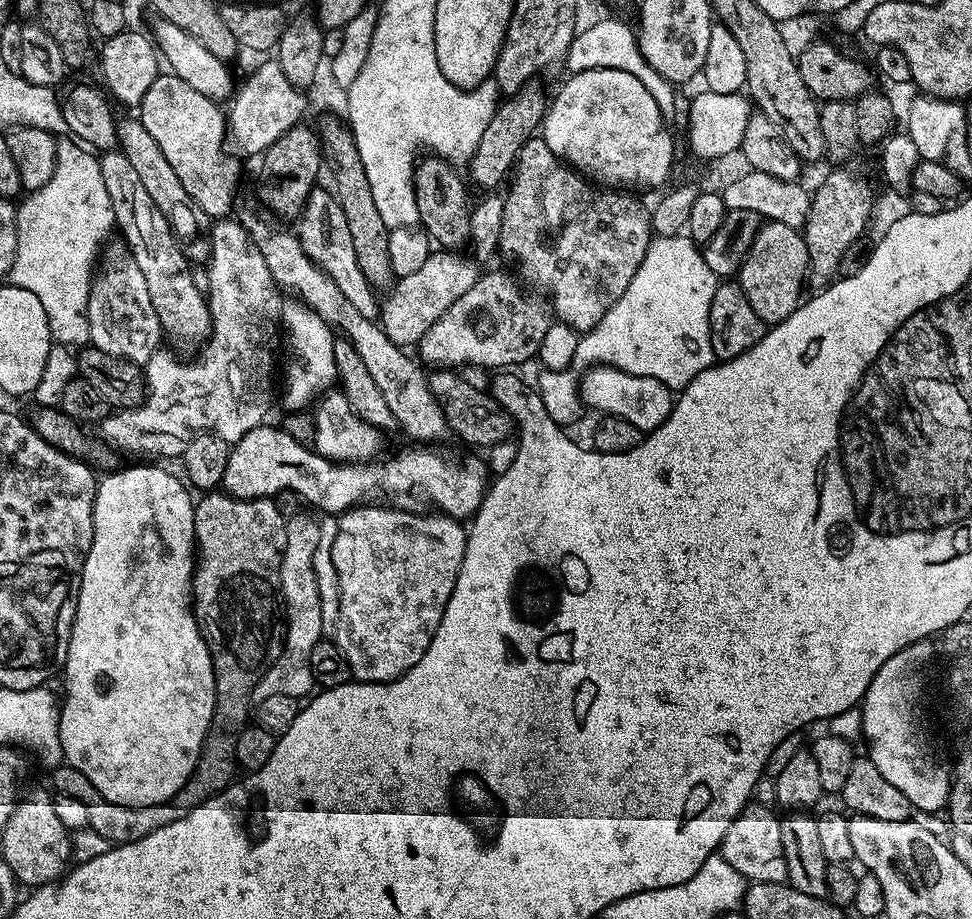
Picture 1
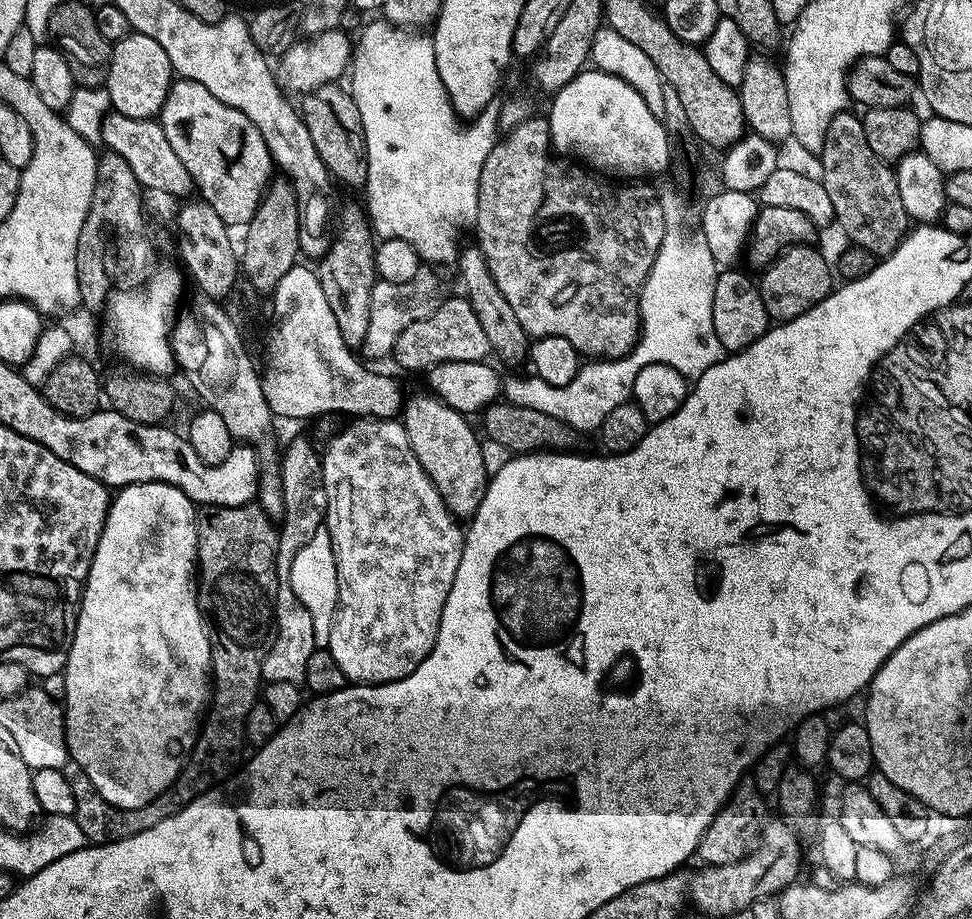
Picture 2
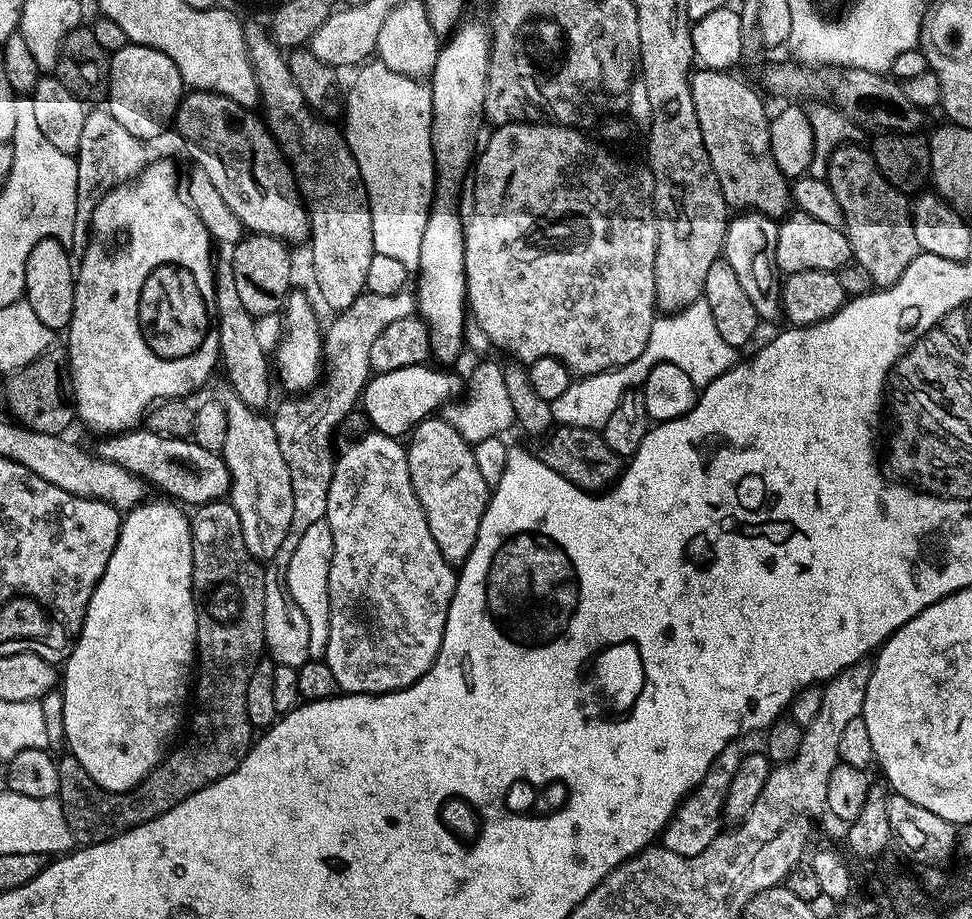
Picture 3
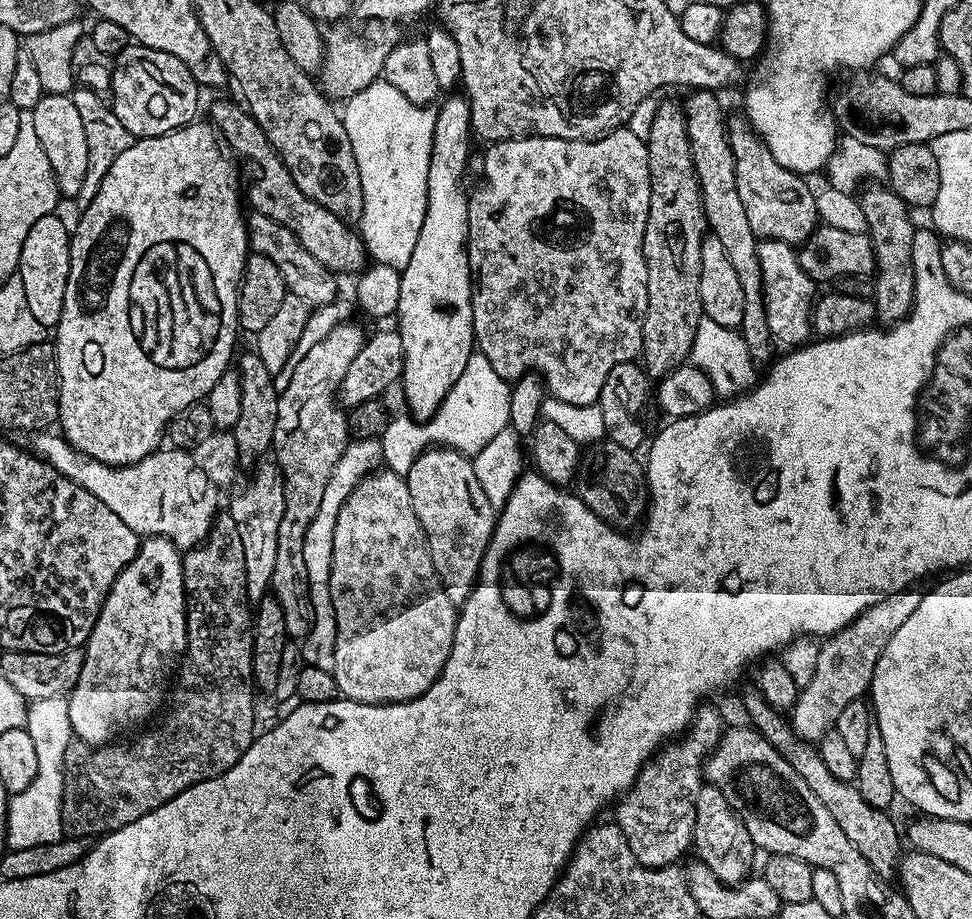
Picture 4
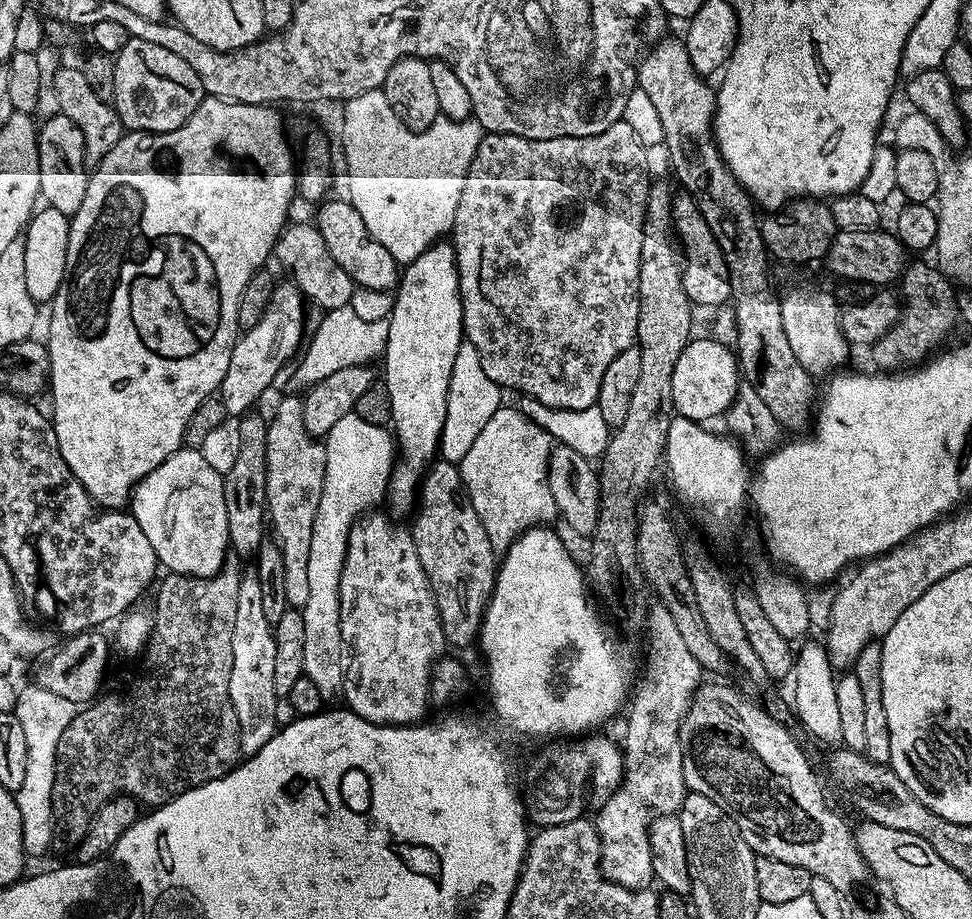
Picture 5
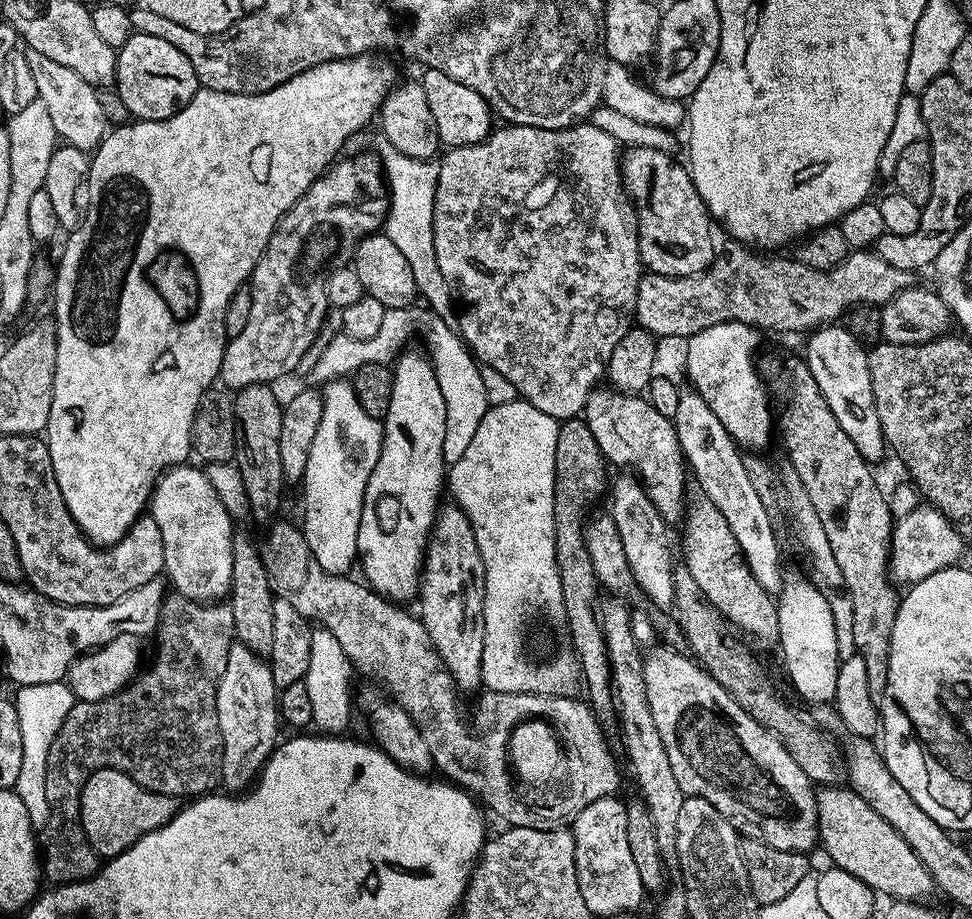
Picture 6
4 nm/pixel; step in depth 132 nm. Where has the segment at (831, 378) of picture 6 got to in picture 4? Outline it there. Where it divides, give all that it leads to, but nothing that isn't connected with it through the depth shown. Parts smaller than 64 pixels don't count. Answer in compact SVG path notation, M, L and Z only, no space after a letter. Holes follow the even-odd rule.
M760 240L756 249L762 270L764 313L772 339L777 345L785 344L785 349L799 348L809 343L813 335L812 301L818 295L817 281L812 280L806 270L802 270L800 257L793 245L777 240Z

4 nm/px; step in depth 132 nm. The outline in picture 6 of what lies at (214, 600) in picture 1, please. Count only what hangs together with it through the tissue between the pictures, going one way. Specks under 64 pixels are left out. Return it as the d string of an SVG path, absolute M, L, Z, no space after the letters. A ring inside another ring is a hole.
M179 594L165 599L163 611L160 614L159 628L154 633L156 640L156 653L152 656L152 669L141 671L132 683L112 696L107 696L105 700L98 702L77 701L75 706L68 713L66 721L59 728L58 734L51 743L50 751L46 758L46 802L48 806L47 822L38 832L38 855L40 858L40 867L45 881L53 880L53 885L73 884L79 880L88 880L93 874L99 872L102 867L102 860L97 856L95 850L88 844L88 839L81 826L81 790L82 786L89 776L95 771L103 768L113 768L128 774L136 783L140 783L148 791L156 791L158 794L172 795L179 798L199 798L205 794L211 793L215 784L221 783L222 774L222 738L218 730L218 710L216 709L216 691L218 682L222 682L222 673L226 671L226 662L228 661L228 651L230 646L236 640L236 627L234 626L234 614L232 605L228 602L200 603L196 600L188 600Z

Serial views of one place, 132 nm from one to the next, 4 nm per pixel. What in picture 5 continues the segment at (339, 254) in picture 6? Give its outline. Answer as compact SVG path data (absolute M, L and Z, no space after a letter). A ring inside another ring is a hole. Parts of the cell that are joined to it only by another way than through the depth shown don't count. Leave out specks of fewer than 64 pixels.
M277 283L258 326L247 329L237 339L230 354L230 366L226 366L226 378L222 378L218 389L218 398L229 417L239 418L245 415L251 409L248 407L275 382L284 363L301 351L302 341L305 339L304 307L306 301L295 284Z

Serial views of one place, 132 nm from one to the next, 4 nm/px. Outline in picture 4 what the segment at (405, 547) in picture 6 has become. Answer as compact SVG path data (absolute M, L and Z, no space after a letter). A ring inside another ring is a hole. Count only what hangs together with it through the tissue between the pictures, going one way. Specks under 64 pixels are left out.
M463 94L445 95L444 101L439 101L436 108L436 121L434 122L434 138L432 139L432 149L430 150L430 170L428 171L428 193L426 194L426 218L422 218L422 230L418 234L418 242L414 246L414 254L410 254L410 262L401 271L402 291L398 294L398 310L394 317L395 323L398 322L398 331L402 338L402 350L404 351L404 372L400 375L399 387L404 387L404 400L408 403L411 419L417 422L429 420L442 406L446 394L450 394L450 386L458 382L458 377L462 375L462 369L466 362L470 362L474 351L474 314L472 313L472 271L468 265L468 197L469 189L464 189L464 175L468 172L468 159L472 156L472 106L467 96Z

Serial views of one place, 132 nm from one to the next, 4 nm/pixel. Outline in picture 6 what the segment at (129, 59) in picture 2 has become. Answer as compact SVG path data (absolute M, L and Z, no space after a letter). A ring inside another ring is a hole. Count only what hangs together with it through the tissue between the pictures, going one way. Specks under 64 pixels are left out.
M133 31L132 37L116 53L114 90L120 95L122 102L126 102L129 117L136 120L165 120L178 114L178 110L185 108L201 87L199 78L194 74L194 66L190 66L190 58L186 58L186 54L178 50L178 46L170 46L170 42L165 42L154 34Z

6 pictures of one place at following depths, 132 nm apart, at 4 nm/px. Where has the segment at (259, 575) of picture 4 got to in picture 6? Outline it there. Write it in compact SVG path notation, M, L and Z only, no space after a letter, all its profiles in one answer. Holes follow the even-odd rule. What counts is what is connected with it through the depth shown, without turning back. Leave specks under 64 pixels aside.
M234 642L228 651L226 671L222 673L222 682L218 682L216 691L216 709L218 710L218 730L222 738L222 774L220 779L229 793L240 794L259 777L264 761L277 747L276 724L278 725L278 689L271 676L271 666L252 652L246 645Z

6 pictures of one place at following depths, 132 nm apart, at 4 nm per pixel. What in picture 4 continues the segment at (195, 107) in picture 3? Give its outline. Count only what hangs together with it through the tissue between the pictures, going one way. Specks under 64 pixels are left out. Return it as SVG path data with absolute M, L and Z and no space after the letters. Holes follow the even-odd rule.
M237 104L214 105L210 120L226 144L228 139L227 147L232 147L245 160L242 172L243 175L244 172L248 175L246 200L247 203L248 200L252 203L251 211L266 214L266 218L274 218L274 222L286 226L286 230L290 230L290 234L294 234L294 238L298 238L298 242L302 242L302 246L306 246L306 250L310 250L310 254L314 254L314 258L318 258L318 262L322 262L322 266L326 266L334 274L363 272L370 257L360 239L359 231L349 221L330 214L326 206L318 206L318 202L306 198L306 194L298 190L294 178L290 178L290 170L280 161L280 155L272 149L272 144L252 113Z

